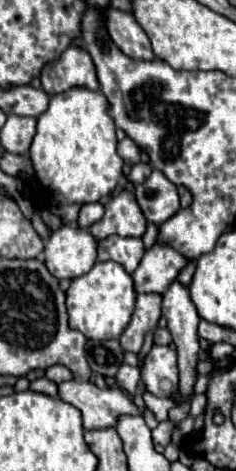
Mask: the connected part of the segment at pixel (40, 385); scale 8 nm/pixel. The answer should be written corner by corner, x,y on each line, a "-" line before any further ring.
39,378
39,380
33,380
31,382
31,390
35,392
43,392
47,396
57,396
57,384
47,380
47,378

